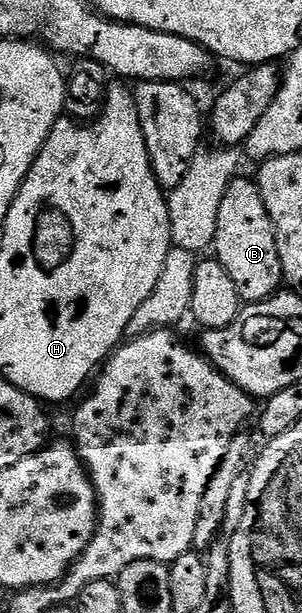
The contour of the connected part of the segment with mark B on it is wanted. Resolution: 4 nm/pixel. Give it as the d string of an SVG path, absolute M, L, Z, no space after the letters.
M240 174L233 182L229 182L229 190L225 190L225 198L221 198L213 256L221 262L221 266L225 266L229 278L233 278L233 286L237 286L240 301L256 304L280 291L284 278L279 257L279 238L269 218L269 210L265 210L258 183L254 179L246 180L245 176Z

